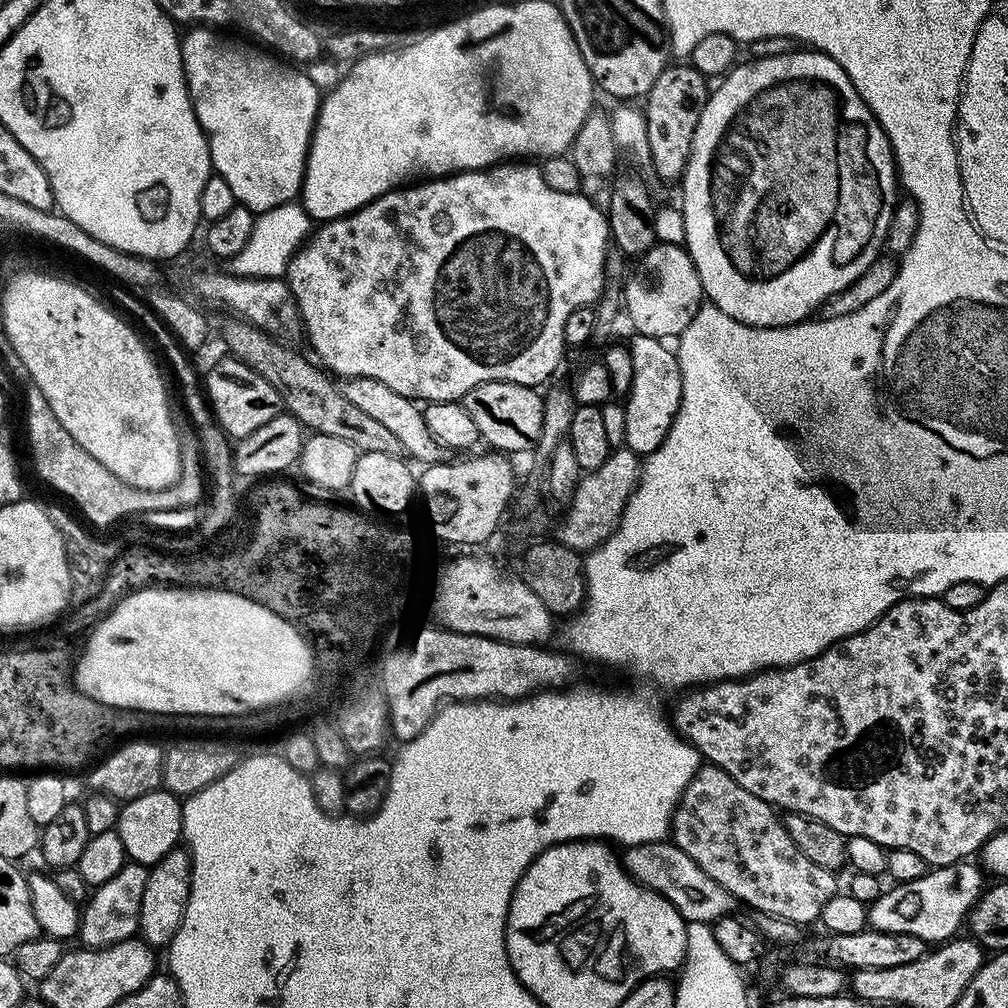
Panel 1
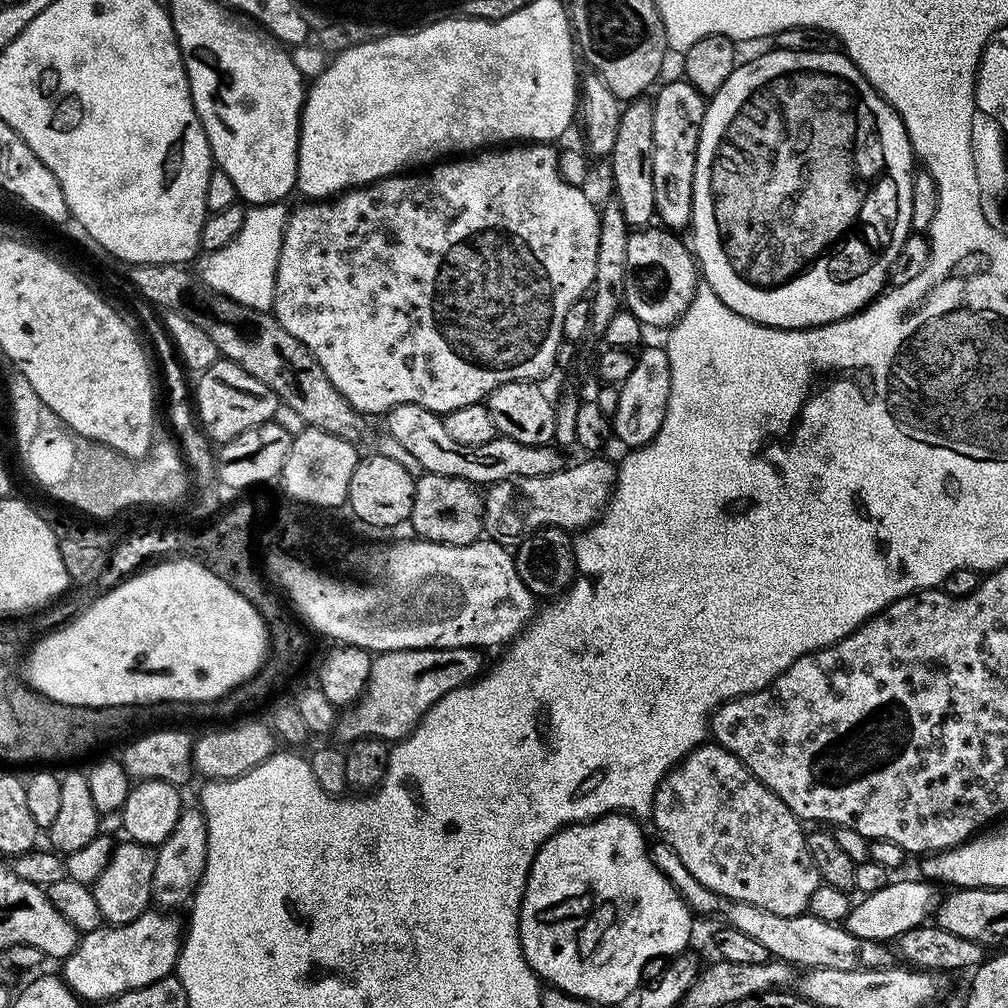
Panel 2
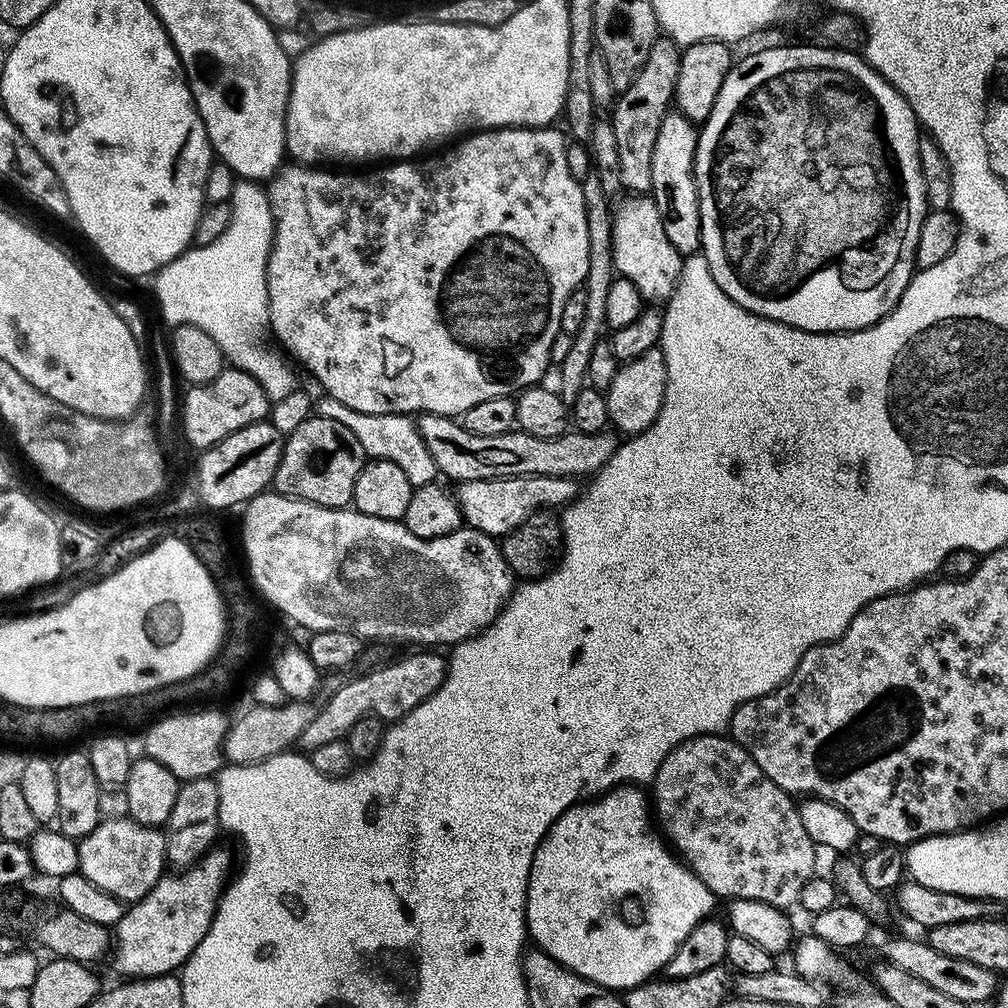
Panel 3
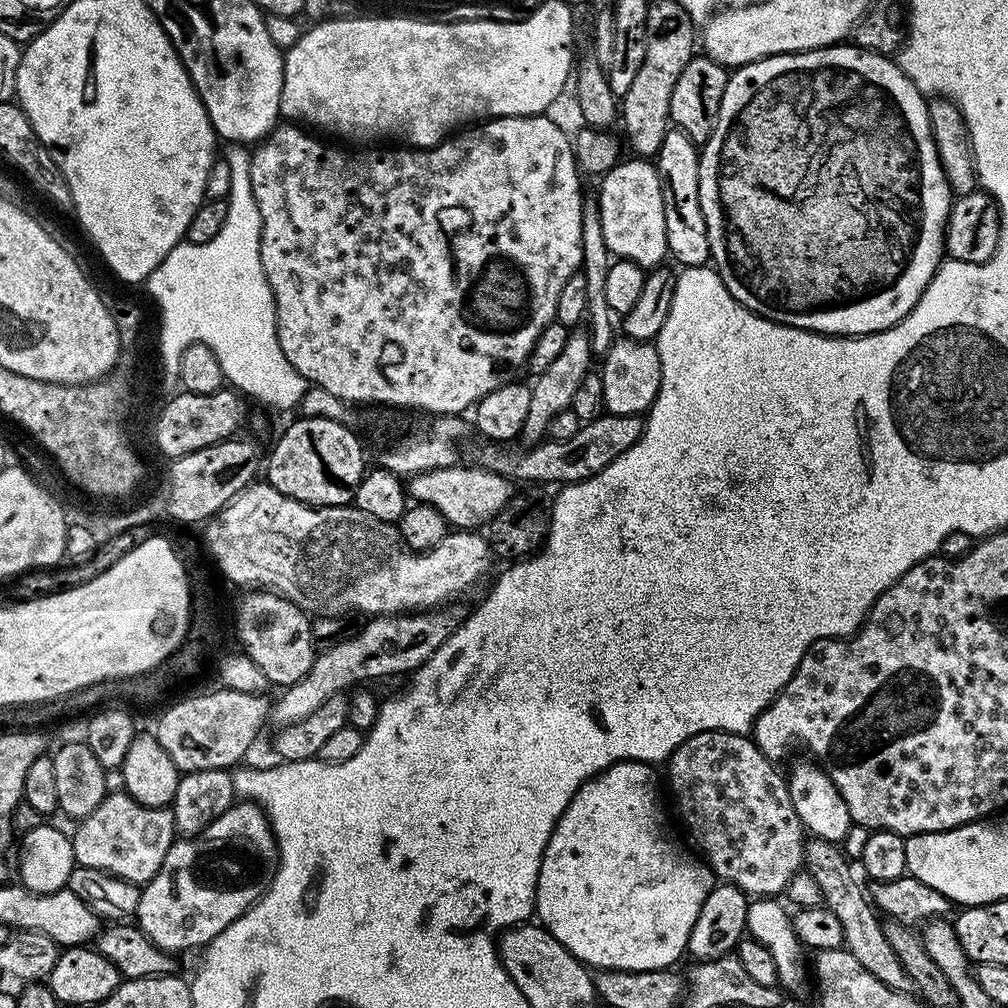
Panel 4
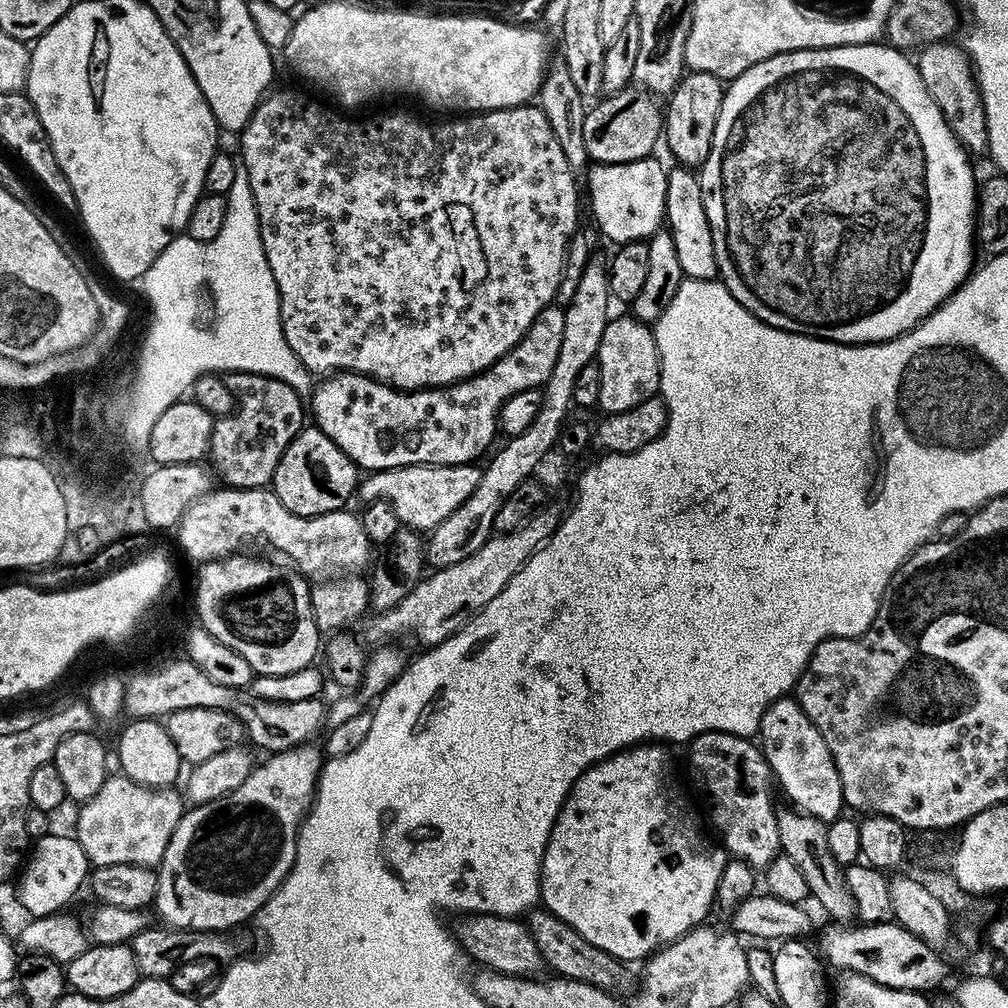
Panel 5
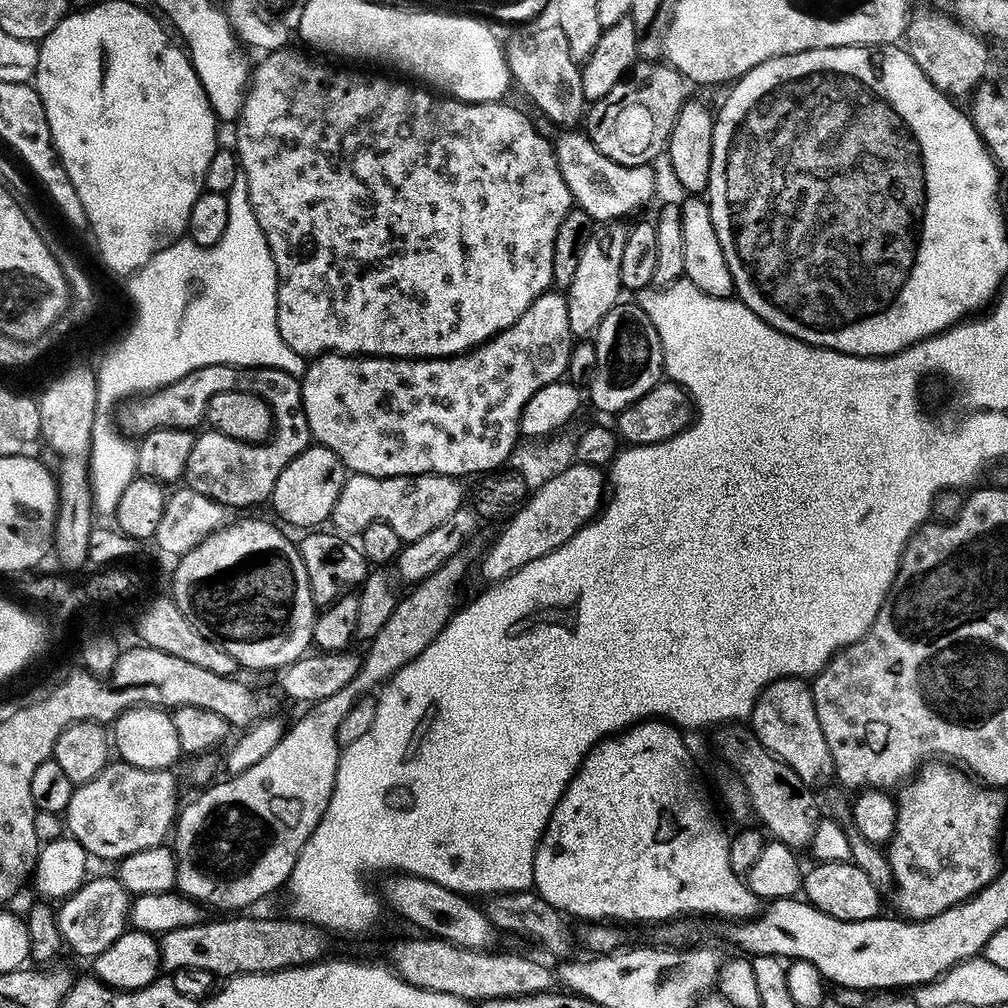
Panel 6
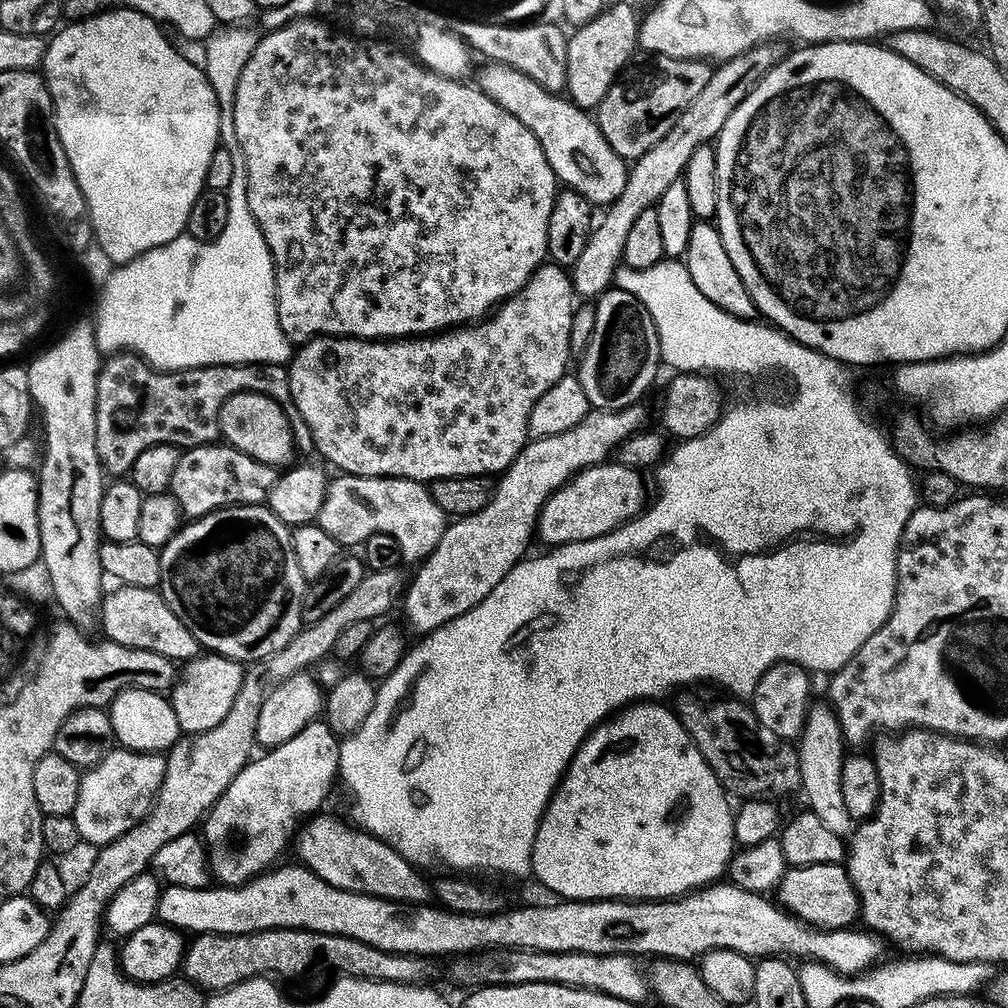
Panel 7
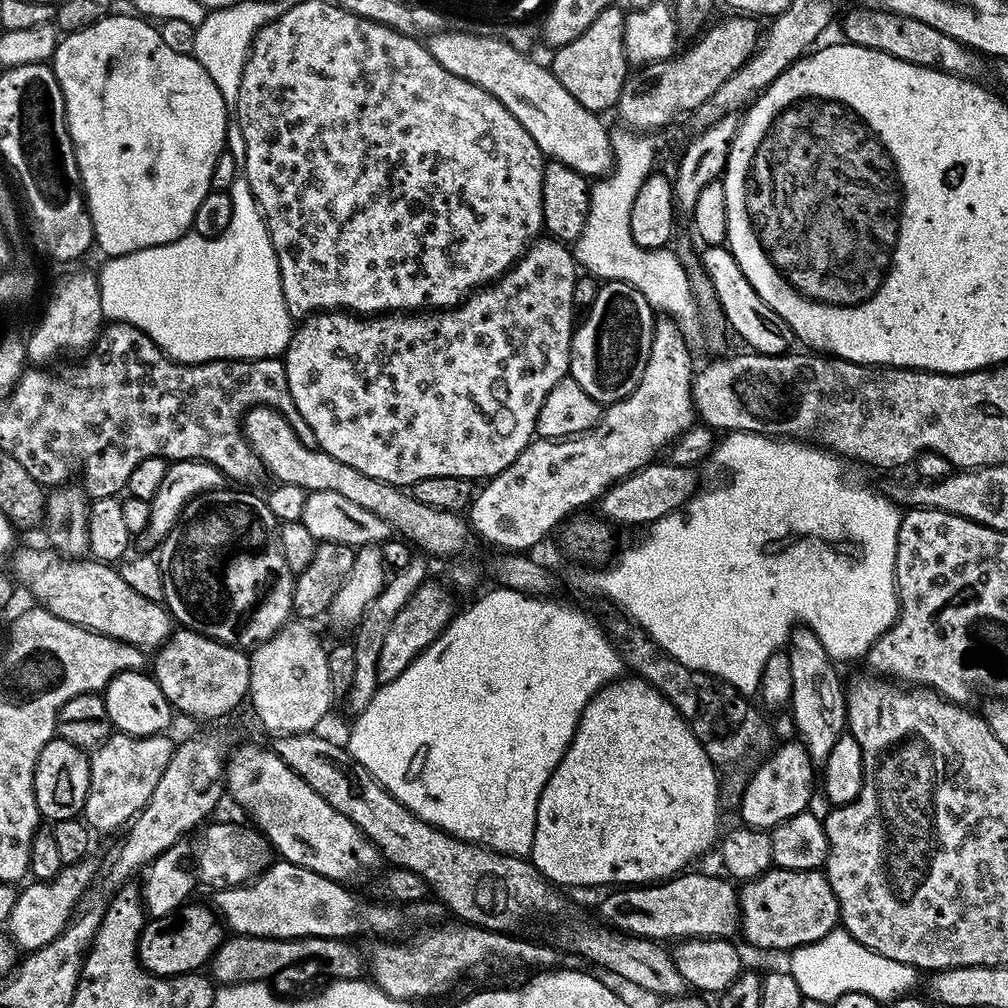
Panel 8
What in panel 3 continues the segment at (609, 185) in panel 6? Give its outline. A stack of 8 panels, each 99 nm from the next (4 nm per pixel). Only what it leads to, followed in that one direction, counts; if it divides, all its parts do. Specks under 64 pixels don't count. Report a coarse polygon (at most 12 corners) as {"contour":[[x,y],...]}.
{"contour":[[651,195],[612,213],[613,269],[666,302],[682,257]]}

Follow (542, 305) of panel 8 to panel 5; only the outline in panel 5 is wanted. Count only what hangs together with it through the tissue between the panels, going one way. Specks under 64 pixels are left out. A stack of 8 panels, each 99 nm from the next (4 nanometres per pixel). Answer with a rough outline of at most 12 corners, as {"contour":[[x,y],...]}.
{"contour":[[564,308],[485,372],[406,392],[315,385],[315,427],[369,473],[479,461],[500,408],[543,389]]}

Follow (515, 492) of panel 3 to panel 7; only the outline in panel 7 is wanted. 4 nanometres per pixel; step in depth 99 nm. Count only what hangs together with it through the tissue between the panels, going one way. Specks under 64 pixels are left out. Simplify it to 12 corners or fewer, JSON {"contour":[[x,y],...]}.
{"contour":[[397,476],[333,479],[318,523],[352,540],[364,508],[405,557],[423,558],[450,518],[428,484]]}

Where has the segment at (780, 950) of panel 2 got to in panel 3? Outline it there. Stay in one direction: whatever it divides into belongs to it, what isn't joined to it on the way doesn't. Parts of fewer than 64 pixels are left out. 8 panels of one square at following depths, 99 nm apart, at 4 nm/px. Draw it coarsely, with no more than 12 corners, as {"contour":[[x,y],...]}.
{"contour":[[898,937],[883,959],[966,1006],[991,1001],[997,973],[923,939]]}

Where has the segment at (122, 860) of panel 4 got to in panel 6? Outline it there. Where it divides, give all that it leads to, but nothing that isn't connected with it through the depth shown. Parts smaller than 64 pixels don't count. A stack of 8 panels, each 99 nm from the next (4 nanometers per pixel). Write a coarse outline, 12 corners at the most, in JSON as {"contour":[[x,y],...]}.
{"contour":[[110,762],[73,787],[66,832],[89,857],[159,848],[172,768]]}

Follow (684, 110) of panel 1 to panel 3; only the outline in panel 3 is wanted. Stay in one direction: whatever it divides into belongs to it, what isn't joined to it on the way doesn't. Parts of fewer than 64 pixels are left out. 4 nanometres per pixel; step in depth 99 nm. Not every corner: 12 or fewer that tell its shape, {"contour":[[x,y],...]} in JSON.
{"contour":[[679,110],[654,141],[652,201],[681,257],[701,251],[697,125]]}

